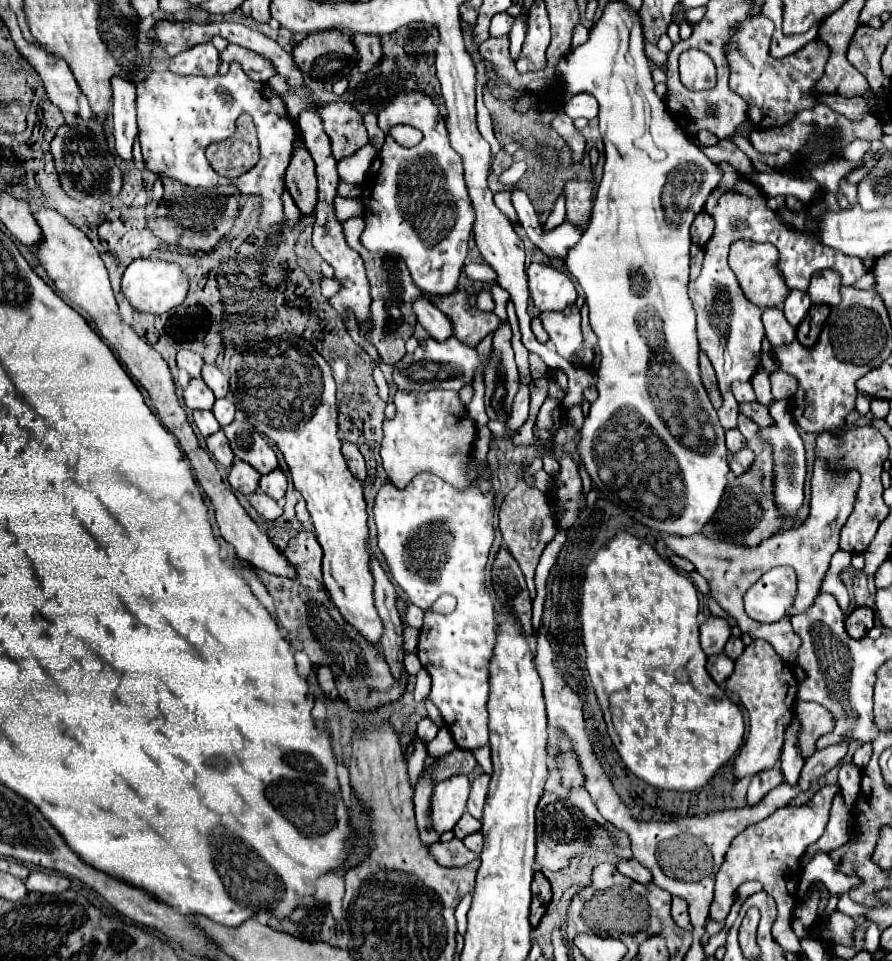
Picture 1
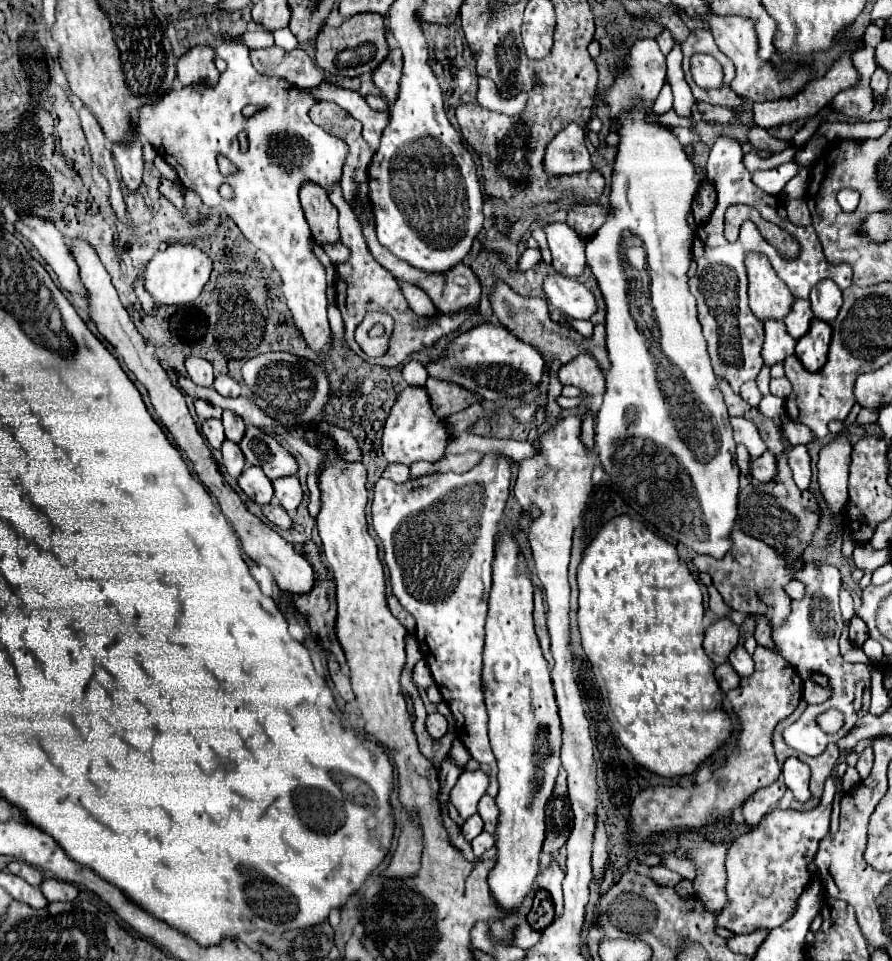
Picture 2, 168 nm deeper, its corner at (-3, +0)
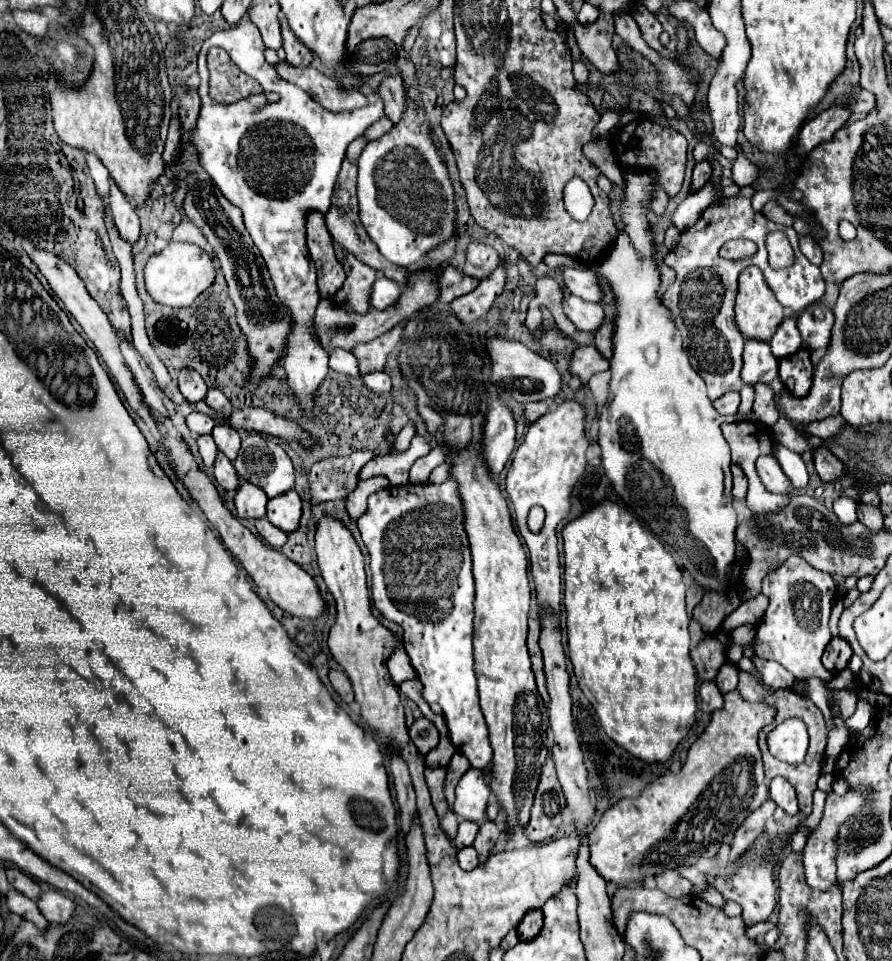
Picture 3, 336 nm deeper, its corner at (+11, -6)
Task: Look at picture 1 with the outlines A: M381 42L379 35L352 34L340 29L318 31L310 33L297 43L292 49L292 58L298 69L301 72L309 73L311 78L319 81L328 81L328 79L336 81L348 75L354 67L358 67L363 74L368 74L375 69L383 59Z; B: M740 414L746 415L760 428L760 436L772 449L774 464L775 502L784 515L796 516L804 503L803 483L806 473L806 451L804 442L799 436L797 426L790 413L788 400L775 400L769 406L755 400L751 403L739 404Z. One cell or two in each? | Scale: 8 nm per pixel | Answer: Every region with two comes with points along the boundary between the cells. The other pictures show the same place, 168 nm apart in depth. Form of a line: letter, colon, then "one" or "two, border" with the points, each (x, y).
A: two, border (352, 34), (352, 43), (357, 52), (357, 66)
B: two, border (768, 406), (767, 412), (771, 417), (772, 423), (769, 426), (760, 428)

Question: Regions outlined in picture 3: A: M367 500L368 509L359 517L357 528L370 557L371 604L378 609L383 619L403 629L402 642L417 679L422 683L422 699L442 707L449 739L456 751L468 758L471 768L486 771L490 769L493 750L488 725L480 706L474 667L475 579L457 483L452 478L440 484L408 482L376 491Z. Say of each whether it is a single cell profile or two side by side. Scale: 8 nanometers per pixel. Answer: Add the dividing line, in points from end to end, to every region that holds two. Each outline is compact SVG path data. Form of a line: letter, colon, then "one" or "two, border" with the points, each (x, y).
A: one

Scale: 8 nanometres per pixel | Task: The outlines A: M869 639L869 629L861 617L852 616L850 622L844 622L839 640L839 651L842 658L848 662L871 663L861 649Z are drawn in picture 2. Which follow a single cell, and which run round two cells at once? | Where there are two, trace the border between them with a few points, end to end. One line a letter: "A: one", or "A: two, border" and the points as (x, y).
A: two, border (849, 622), (849, 640), (860, 648)

